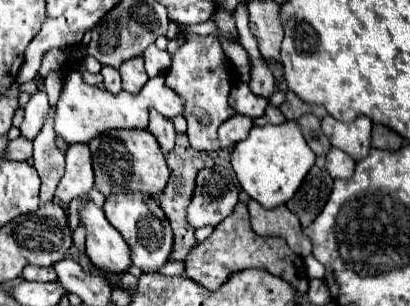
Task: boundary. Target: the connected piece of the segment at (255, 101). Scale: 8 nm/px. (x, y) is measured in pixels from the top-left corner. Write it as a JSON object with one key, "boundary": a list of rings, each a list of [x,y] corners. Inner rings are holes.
{"boundary":[[[235,83],[231,93],[229,93],[229,105],[239,113],[239,115],[247,115],[251,119],[261,117],[265,107],[267,107],[267,99],[265,97],[257,97],[251,93],[251,89],[247,87],[247,83]]]}

